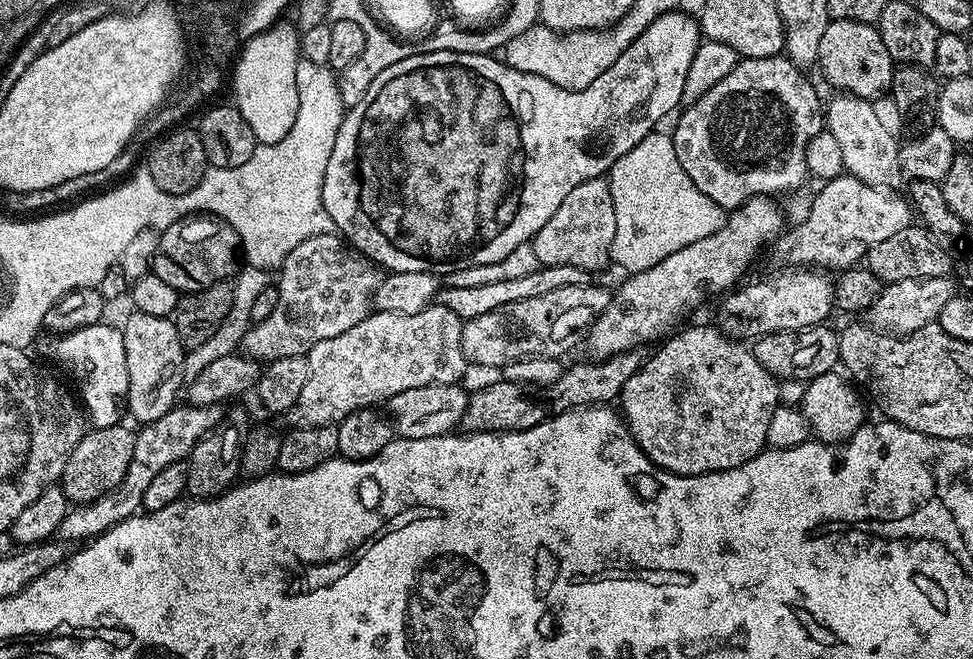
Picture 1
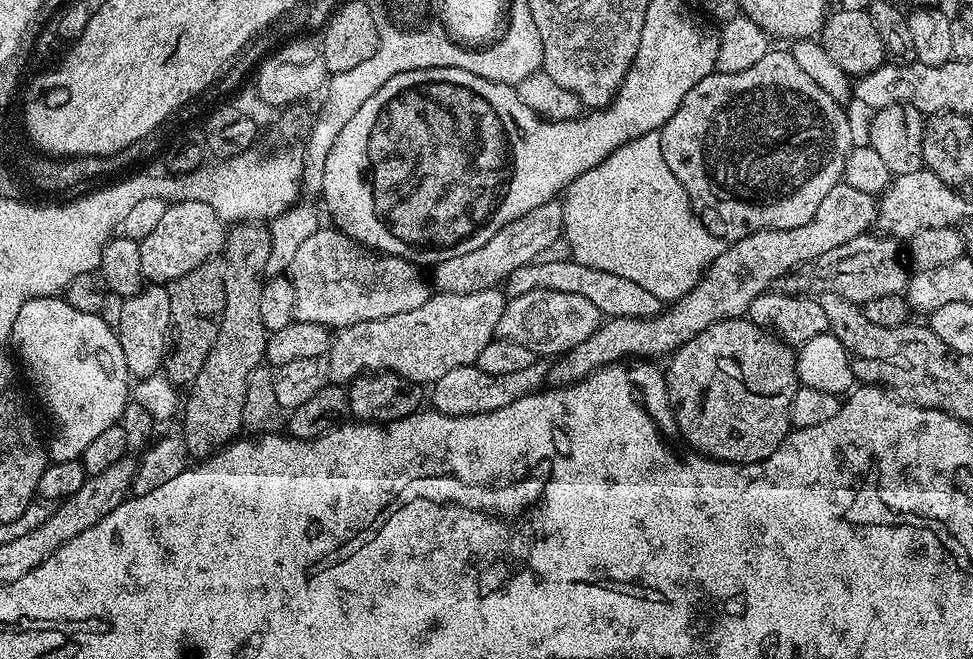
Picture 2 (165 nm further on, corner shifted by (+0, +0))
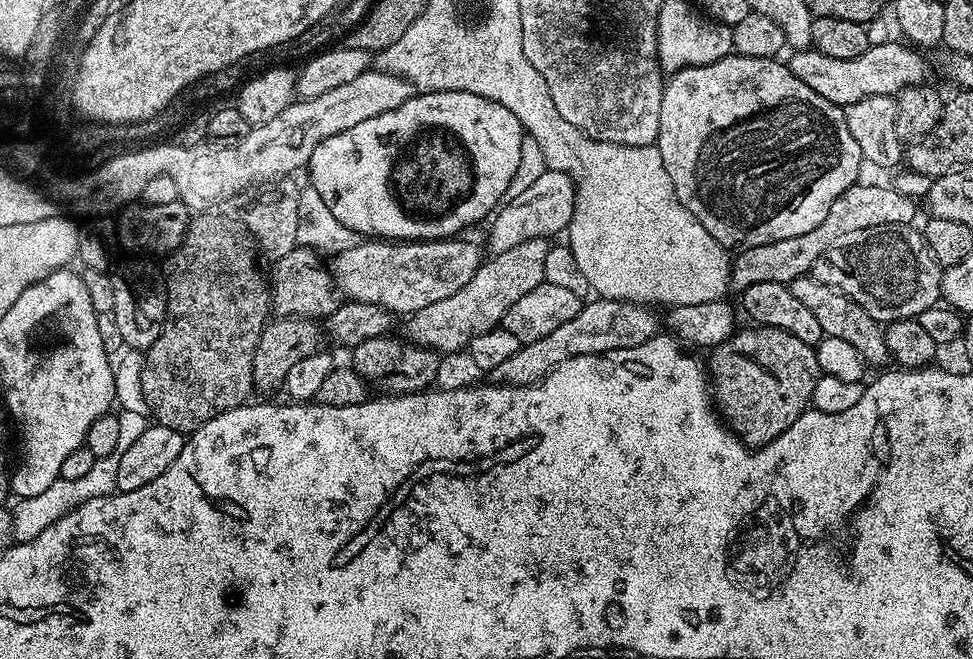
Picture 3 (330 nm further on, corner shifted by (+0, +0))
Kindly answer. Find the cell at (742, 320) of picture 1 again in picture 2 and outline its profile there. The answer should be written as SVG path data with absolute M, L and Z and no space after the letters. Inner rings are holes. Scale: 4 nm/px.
M887 234L872 235L850 238L850 242L845 242L843 246L801 264L796 271L778 281L779 291L789 292L792 296L807 294L813 298L820 297L824 292L836 292L850 303L861 306L880 298L882 294L903 293L908 287L910 268L902 255L901 241Z

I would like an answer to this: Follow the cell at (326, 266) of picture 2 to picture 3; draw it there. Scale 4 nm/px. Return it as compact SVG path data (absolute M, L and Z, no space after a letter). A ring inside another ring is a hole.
M383 238L369 239L352 250L333 255L330 260L332 282L341 297L358 302L374 302L390 313L411 314L431 306L434 302L442 302L442 298L450 298L450 294L458 294L470 278L474 278L480 269L482 255L476 244L465 238L449 238L447 240L413 240L411 242L389 242Z

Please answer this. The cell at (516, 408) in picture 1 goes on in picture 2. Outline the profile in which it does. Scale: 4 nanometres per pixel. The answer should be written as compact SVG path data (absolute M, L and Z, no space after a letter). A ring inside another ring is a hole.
M843 182L836 184L834 190L822 198L810 222L793 228L758 230L746 238L731 241L704 271L694 290L680 300L669 303L660 315L605 319L594 334L586 338L586 342L578 342L578 346L565 352L549 367L547 383L552 386L577 384L600 368L609 368L629 358L667 357L690 342L694 334L706 330L706 326L747 317L750 302L769 291L783 276L796 271L801 264L843 246L845 242L850 242L850 238L865 235L875 225L877 207L877 197L865 194L863 190L854 190L854 186Z

